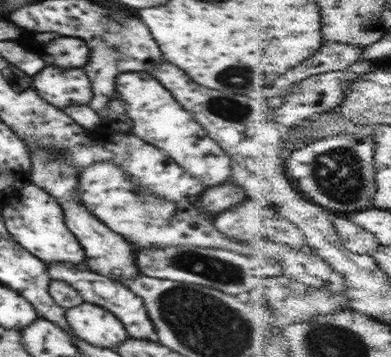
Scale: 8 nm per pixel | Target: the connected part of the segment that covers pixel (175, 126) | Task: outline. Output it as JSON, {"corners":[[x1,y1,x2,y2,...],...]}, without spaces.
{"corners":[[142,71,119,74,116,76,115,89,125,101,127,116,132,120,132,135,160,148,191,176,199,179,205,188,231,180,231,158,175,100,169,89,165,88,151,73]]}

